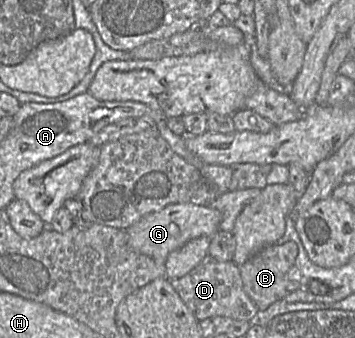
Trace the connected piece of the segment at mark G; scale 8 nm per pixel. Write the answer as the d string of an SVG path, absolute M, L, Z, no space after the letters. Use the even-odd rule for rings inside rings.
M192 203L170 204L152 212L126 229L129 247L141 254L153 258L158 264L165 265L168 255L198 237L211 239L219 230L222 214L207 205Z

